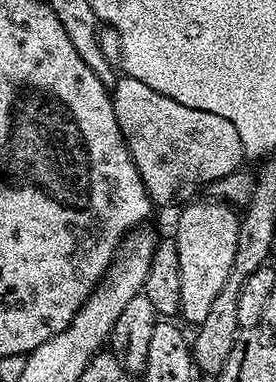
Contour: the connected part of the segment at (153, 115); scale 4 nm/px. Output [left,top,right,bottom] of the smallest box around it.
[112,77,246,208]

